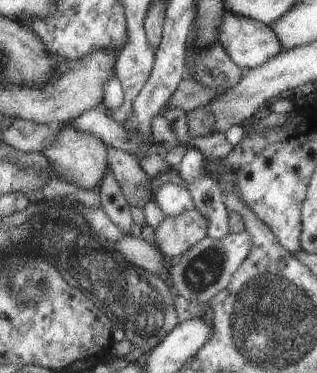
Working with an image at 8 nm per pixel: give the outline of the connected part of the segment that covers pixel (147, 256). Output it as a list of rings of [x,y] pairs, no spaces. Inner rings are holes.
[[[131,235],[123,237],[115,243],[119,253],[125,256],[131,264],[162,278],[167,274],[170,260],[166,259],[160,250],[151,243]]]

